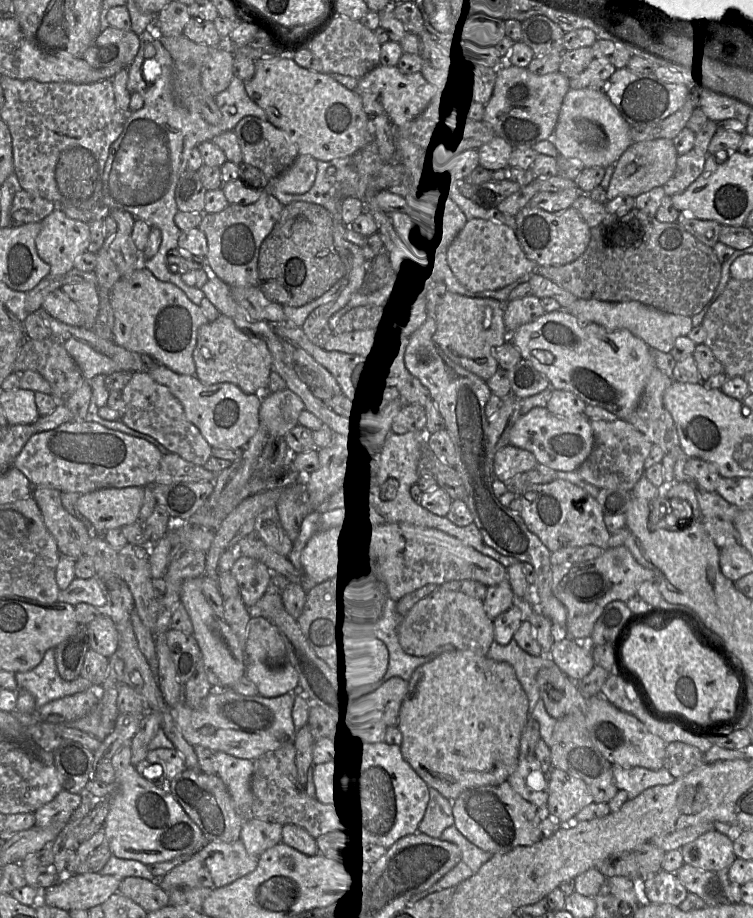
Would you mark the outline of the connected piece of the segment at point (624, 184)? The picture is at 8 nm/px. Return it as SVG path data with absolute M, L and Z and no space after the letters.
M657 138L633 142L614 164L614 172L606 189L608 201L618 196L636 197L655 187L665 185L676 170L677 157L672 139Z

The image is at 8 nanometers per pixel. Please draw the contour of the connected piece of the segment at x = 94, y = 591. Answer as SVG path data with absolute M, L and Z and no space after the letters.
M97 577L74 578L66 589L60 590L57 601L73 606L87 603L105 610L108 606L108 593L105 585Z

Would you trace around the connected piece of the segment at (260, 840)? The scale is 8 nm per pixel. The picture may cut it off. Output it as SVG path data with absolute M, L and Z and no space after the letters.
M250 818L244 821L239 840L248 854L259 857L282 841L282 824Z

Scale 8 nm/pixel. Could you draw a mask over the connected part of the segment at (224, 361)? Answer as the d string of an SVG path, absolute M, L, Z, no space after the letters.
M221 314L198 329L193 360L195 376L203 384L232 383L246 394L267 391L271 356L265 342L242 333L227 316Z

